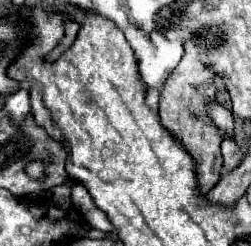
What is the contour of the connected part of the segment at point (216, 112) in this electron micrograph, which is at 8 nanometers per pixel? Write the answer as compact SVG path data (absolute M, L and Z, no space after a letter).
M210 103L208 114L216 125L220 125L226 131L226 135L234 137L234 117L232 117L231 111L219 103Z

